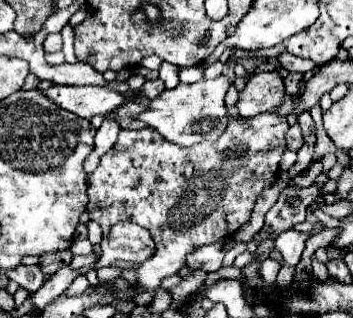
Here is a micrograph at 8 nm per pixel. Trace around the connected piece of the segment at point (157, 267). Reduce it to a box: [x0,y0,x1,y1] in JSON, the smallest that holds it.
[87,109,289,295]

